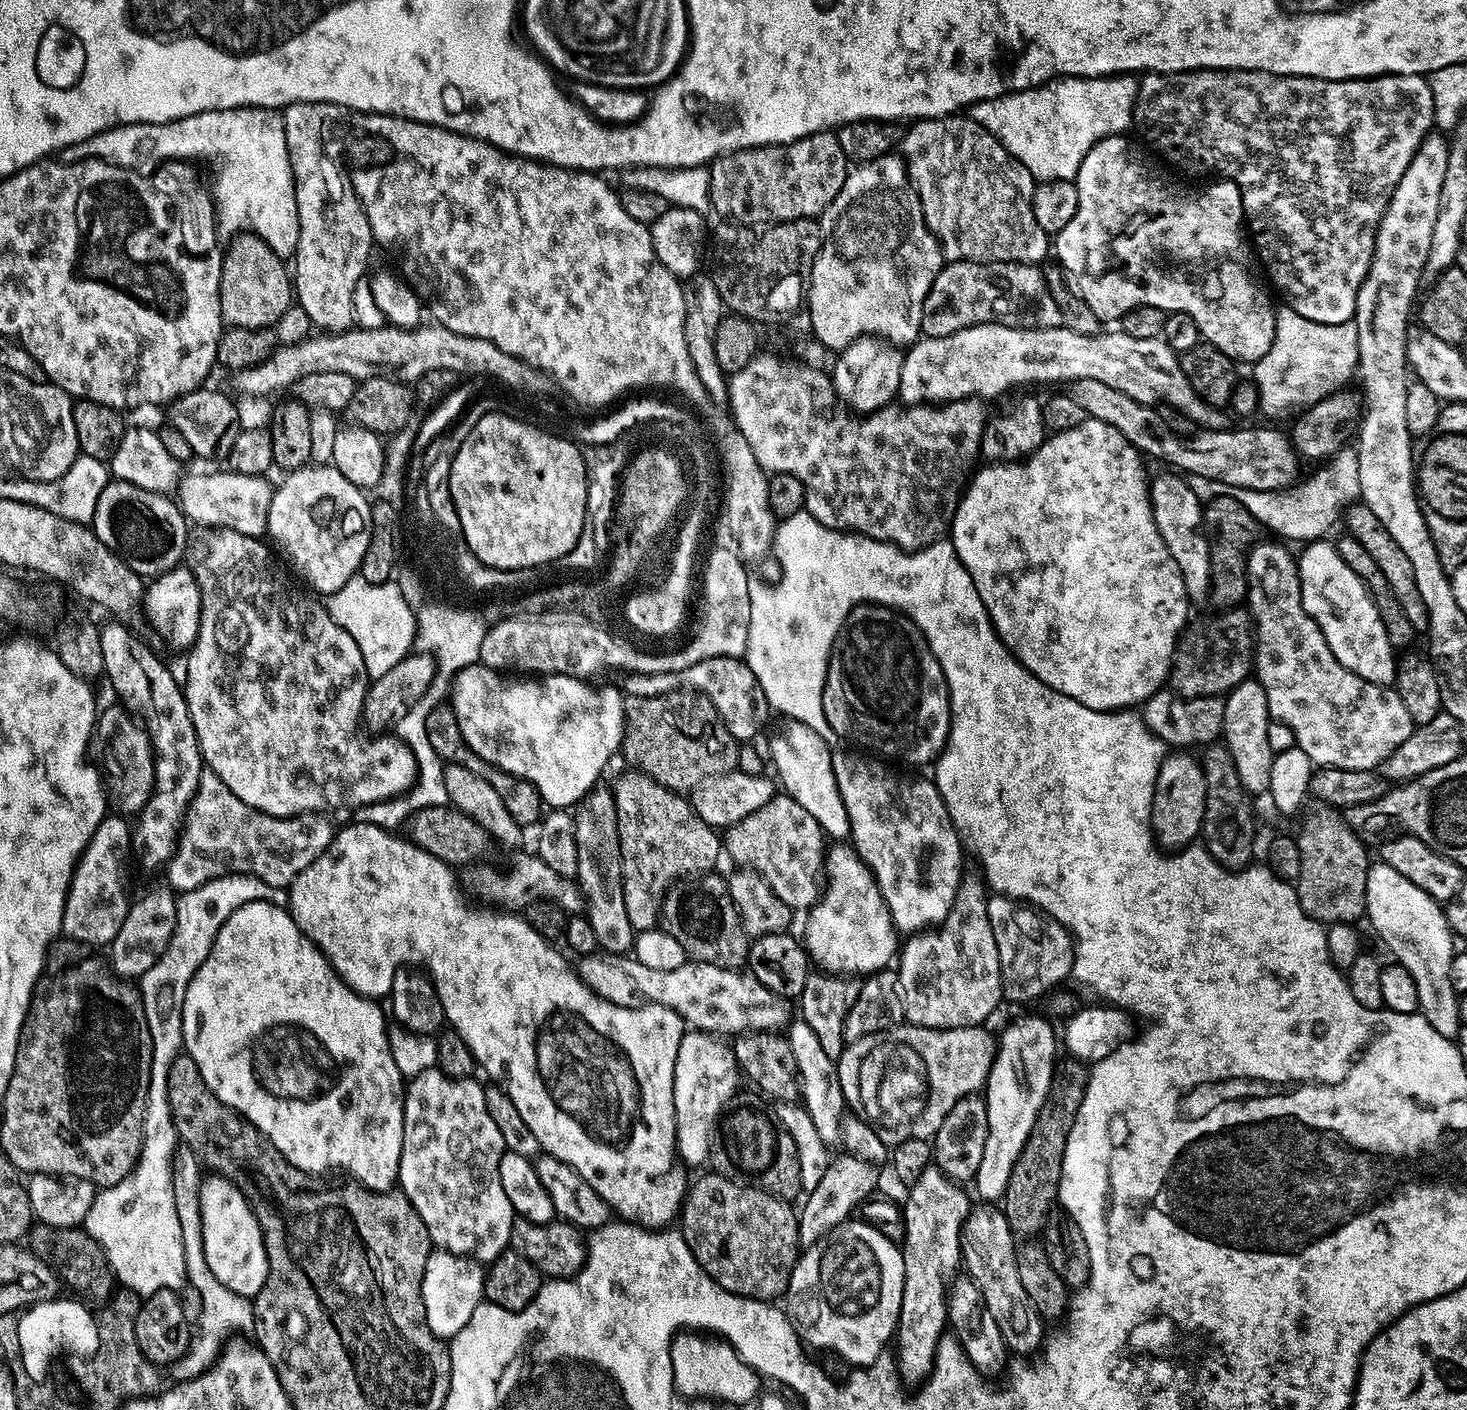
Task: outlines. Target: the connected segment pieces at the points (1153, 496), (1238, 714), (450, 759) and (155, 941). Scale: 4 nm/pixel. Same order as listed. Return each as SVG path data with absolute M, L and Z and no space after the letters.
M1164 470L1161 476L1153 475L1148 486L1148 500L1152 503L1154 522L1158 526L1158 534L1162 534L1162 542L1166 542L1166 550L1178 562L1178 570L1182 574L1182 582L1186 586L1186 594L1193 605L1209 599L1212 591L1212 575L1210 574L1210 546L1208 536L1204 533L1204 504L1194 494L1191 483L1183 475L1172 470Z
M1255 678L1242 681L1237 688L1227 693L1224 702L1222 740L1228 745L1234 758L1234 766L1238 766L1238 778L1242 778L1242 786L1250 794L1267 793L1270 786L1270 766L1274 754L1270 750L1269 723L1266 690L1262 690L1262 686Z
M451 703L435 704L430 714L426 714L426 734L430 738L430 746L434 746L434 754L438 754L445 765L466 766L466 770L478 774L478 778L483 778L492 787L498 793L498 798L502 798L506 810L510 810L514 822L520 824L521 829L528 830L531 824L533 826L540 824L542 813L546 808L544 801L540 799L540 791L526 778L504 772L498 766L486 762L486 758L482 758L474 750L470 750L466 738L462 738L462 730L458 726L458 718L454 714Z
M161 886L146 893L140 900L136 899L129 905L126 918L108 945L110 958L109 967L116 975L124 979L137 979L154 966L154 962L165 952L173 928L176 925L175 891L167 886Z

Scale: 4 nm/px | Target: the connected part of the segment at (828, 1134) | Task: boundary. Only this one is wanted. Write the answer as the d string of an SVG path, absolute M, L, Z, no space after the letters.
M793 1019L787 1025L786 1039L790 1050L794 1052L802 1107L810 1114L810 1122L814 1122L814 1130L818 1130L818 1138L822 1138L822 1142L828 1149L835 1149L840 1144L840 1123L846 1115L836 1061L830 1058L830 1054L826 1054L826 1050L822 1050L822 1045L818 1042L818 1037L814 1035L814 1030L810 1030L810 1026L806 1026L806 1022L802 1019Z

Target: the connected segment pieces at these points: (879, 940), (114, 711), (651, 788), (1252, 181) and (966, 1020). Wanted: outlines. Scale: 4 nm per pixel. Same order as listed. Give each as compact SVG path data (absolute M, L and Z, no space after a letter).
M836 842L827 849L824 874L827 877L826 887L820 899L807 909L808 921L802 935L811 963L826 972L855 974L860 978L885 971L897 955L898 933L876 879L872 877L872 869L860 861L855 848Z
M112 702L109 708L101 707L92 730L90 756L100 769L111 811L125 818L139 814L152 797L156 785L152 743L143 723L119 702Z
M627 770L614 784L616 798L616 825L620 839L620 869L624 875L626 918L630 918L633 933L645 932L657 927L660 919L660 904L671 884L681 878L708 874L722 860L722 840L717 829L712 828L693 810L691 803L681 793L662 786L654 778L639 770Z
M1203 68L1203 69L1202 69L1202 70L1198 70L1198 71L1197 71L1197 72L1149 72L1149 73L1147 73L1147 75L1145 75L1145 76L1144 76L1144 77L1143 77L1143 79L1141 79L1141 80L1140 80L1140 89L1139 89L1139 90L1138 90L1138 98L1137 98L1137 99L1136 99L1136 101L1135 101L1135 102L1134 102L1134 110L1133 110L1133 111L1132 111L1132 122L1133 122L1133 125L1134 125L1134 128L1135 128L1135 131L1137 131L1137 130L1138 130L1138 131L1140 131L1140 136L1141 136L1141 138L1142 138L1142 139L1144 139L1144 140L1145 140L1145 142L1146 142L1146 143L1148 143L1148 144L1149 144L1149 146L1150 146L1150 147L1152 147L1152 148L1153 148L1153 150L1154 150L1154 151L1156 151L1156 152L1157 152L1157 154L1158 154L1158 155L1160 155L1160 156L1161 156L1161 158L1162 158L1162 159L1164 159L1164 160L1165 160L1165 162L1166 162L1166 163L1168 163L1168 164L1174 164L1174 165L1175 165L1175 166L1176 166L1176 167L1178 167L1178 168L1180 168L1180 169L1181 169L1181 170L1182 170L1182 171L1184 171L1184 172L1186 172L1186 173L1188 173L1188 174L1202 174L1202 173L1204 173L1204 172L1216 172L1216 173L1212 173L1212 174L1219 174L1219 175L1220 175L1220 176L1221 176L1221 177L1224 177L1224 178L1225 178L1225 179L1229 179L1229 180L1233 180L1233 181L1235 181L1235 183L1236 183L1236 185L1237 185L1237 186L1238 186L1238 190L1239 190L1239 191L1240 191L1240 193L1241 193L1241 194L1242 194L1242 206L1243 206L1243 207L1244 207L1244 219L1245 219L1245 221L1246 221L1246 228L1247 228L1247 231L1248 231L1248 232L1249 232L1249 233L1250 233L1250 240L1251 240L1251 243L1252 243L1252 244L1253 244L1253 245L1254 245L1254 252L1255 252L1255 255L1256 255L1256 256L1257 256L1257 257L1258 257L1258 260L1259 260L1259 263L1260 263L1260 260L1261 260L1261 262L1262 262L1262 263L1264 263L1264 268L1265 268L1265 270L1266 270L1266 271L1268 271L1268 276L1269 276L1269 278L1270 278L1270 279L1272 279L1272 284L1273 284L1273 285L1272 285L1272 284L1271 284L1271 287L1272 287L1272 288L1273 288L1273 289L1275 289L1275 288L1274 288L1274 287L1276 287L1276 288L1277 288L1277 290L1278 290L1278 291L1280 291L1280 292L1281 292L1281 294L1282 294L1282 295L1284 295L1284 300L1283 300L1283 303L1284 303L1284 304L1285 304L1285 305L1287 305L1287 307L1289 307L1289 308L1292 308L1292 309L1294 309L1294 310L1295 310L1295 312L1297 312L1297 313L1298 313L1298 314L1302 314L1302 318L1306 318L1306 319L1307 319L1307 320L1309 320L1309 321L1310 321L1310 322L1322 322L1322 323L1323 323L1323 324L1341 324L1341 323L1342 323L1342 322L1346 322L1346 321L1347 321L1347 320L1352 320L1352 319L1353 319L1353 317L1355 317L1355 315L1356 315L1356 299L1357 299L1357 298L1358 298L1358 290L1359 290L1359 289L1360 289L1360 287L1361 287L1361 286L1362 286L1362 282L1363 282L1363 281L1364 281L1364 279L1365 279L1365 278L1366 278L1366 274L1367 274L1367 273L1368 273L1368 271L1369 271L1369 270L1370 270L1370 262L1371 262L1371 261L1372 261L1372 255L1373 255L1373 254L1374 254L1374 246L1375 246L1375 245L1376 245L1376 231L1377 231L1377 230L1378 230L1378 226L1379 226L1379 225L1380 225L1380 219L1381 219L1381 218L1382 218L1382 217L1384 217L1384 211L1385 211L1385 210L1386 210L1386 206L1387 206L1387 205L1388 205L1388 203L1389 203L1389 202L1390 202L1390 198L1391 198L1391 197L1392 197L1392 195L1393 195L1393 194L1394 194L1394 190L1395 190L1395 189L1396 189L1396 187L1397 187L1397 186L1398 186L1398 182L1399 182L1399 181L1400 181L1400 179L1401 179L1401 178L1402 178L1402 174L1406 174L1406 166L1410 166L1410 162L1411 162L1411 161L1412 161L1412 159L1413 159L1413 158L1414 158L1414 156L1415 156L1415 154L1416 154L1416 152L1417 152L1417 150L1418 150L1418 149L1420 149L1420 147L1421 147L1421 146L1422 146L1422 142L1423 142L1423 141L1424 141L1424 139L1425 139L1425 138L1426 138L1426 137L1428 137L1428 134L1429 134L1429 132L1431 132L1431 131L1433 131L1433 128L1434 128L1434 123L1433 123L1433 120L1434 120L1434 118L1435 118L1435 114L1434 114L1434 101L1433 101L1433 99L1432 99L1432 98L1431 98L1431 88L1430 88L1430 86L1429 86L1429 85L1428 85L1428 82L1427 82L1427 79L1425 79L1425 77L1424 77L1424 76L1411 76L1411 75L1410 75L1410 74L1398 74L1398 75L1397 75L1397 76L1367 76L1367 77L1366 77L1366 78L1362 78L1362 79L1361 79L1361 80L1323 80L1323 79L1322 79L1322 78L1306 78L1306 77L1305 77L1305 76L1279 76L1279 75L1278 75L1278 74L1270 74L1270 73L1269 73L1269 72L1251 72L1251 71L1250 71L1250 70L1230 70L1230 71L1229 71L1229 72L1227 72L1227 71L1226 71L1226 70L1218 70L1218 69L1217 69L1217 68Z
M965 875L961 879L958 886L958 894L954 898L952 908L946 914L946 918L941 920L931 930L925 930L909 935L908 940L903 941L902 947L898 952L898 964L900 960L900 968L898 967L898 975L900 978L900 1001L902 1002L902 1010L904 1011L904 1019L907 1023L917 1024L923 1028L975 1028L985 1023L984 1019L995 1010L999 1004L1002 1004L1004 991L1002 990L1002 978L1000 977L1000 967L998 966L998 946L994 943L994 930L990 930L990 918L988 917L988 897L989 889L986 887L985 881L979 875Z

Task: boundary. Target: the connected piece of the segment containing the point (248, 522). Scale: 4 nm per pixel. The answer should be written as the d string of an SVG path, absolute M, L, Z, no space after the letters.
M221 470L221 472L204 472L201 476L185 475L178 485L178 503L181 512L193 525L205 528L229 528L238 530L238 534L243 536L263 537L268 529L268 510L270 508L270 498L274 488L267 484L264 476L251 476L250 474L238 474Z

